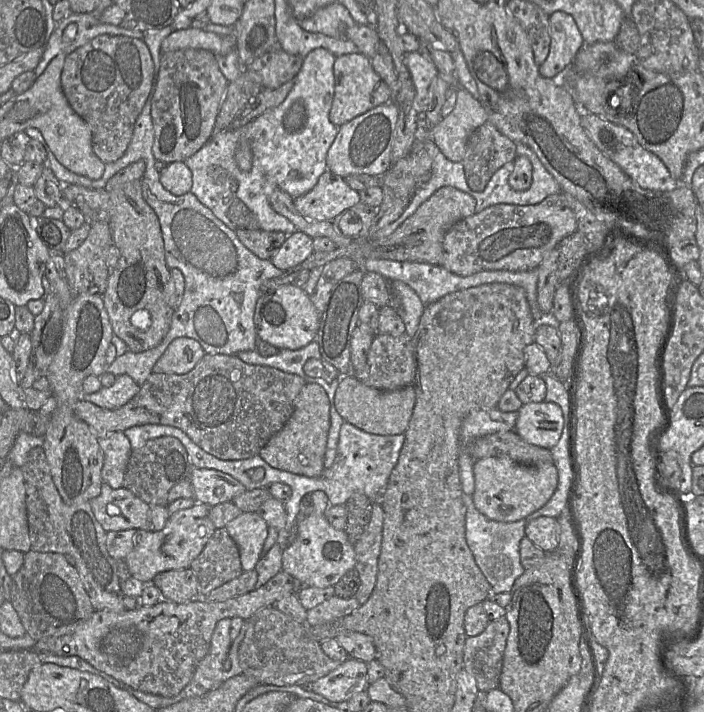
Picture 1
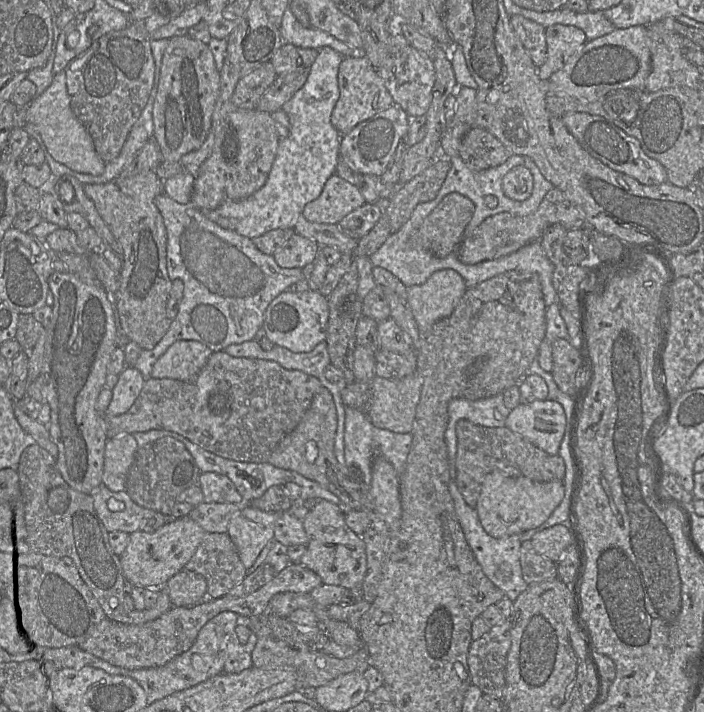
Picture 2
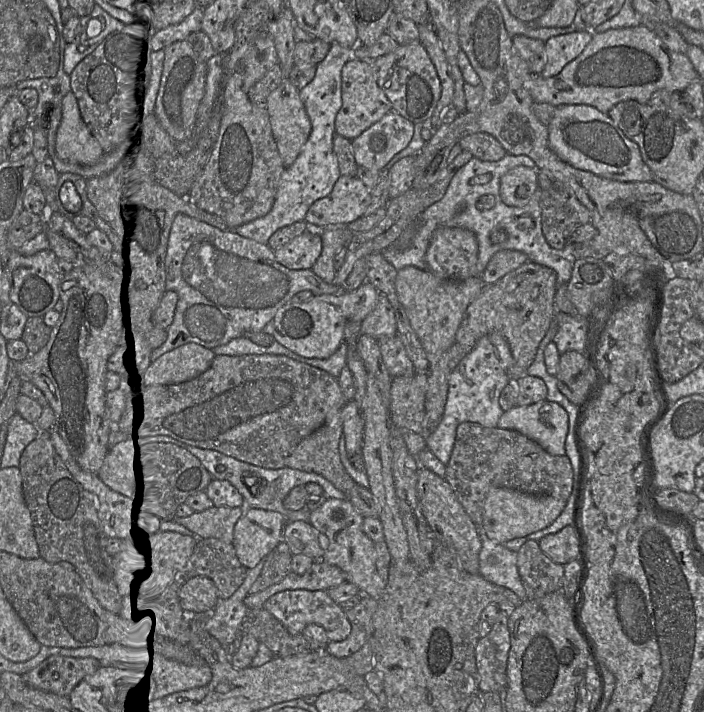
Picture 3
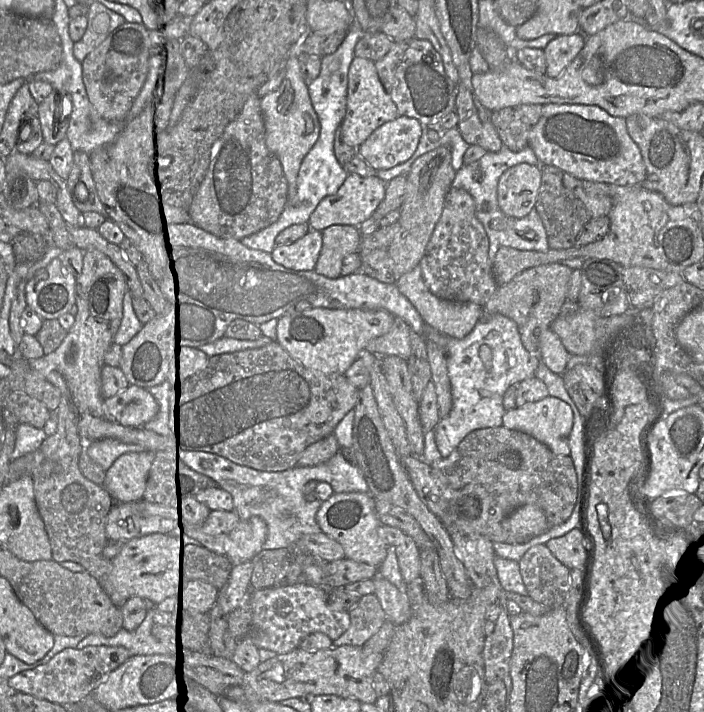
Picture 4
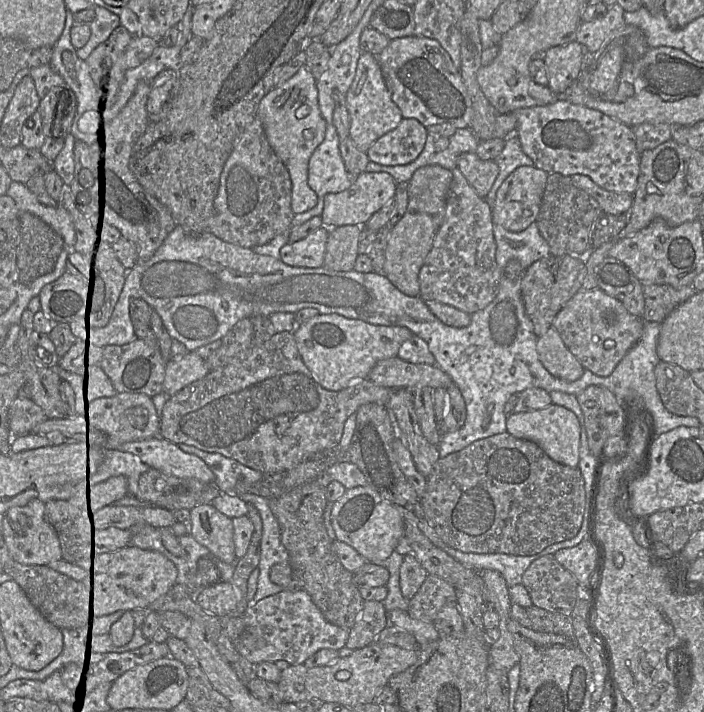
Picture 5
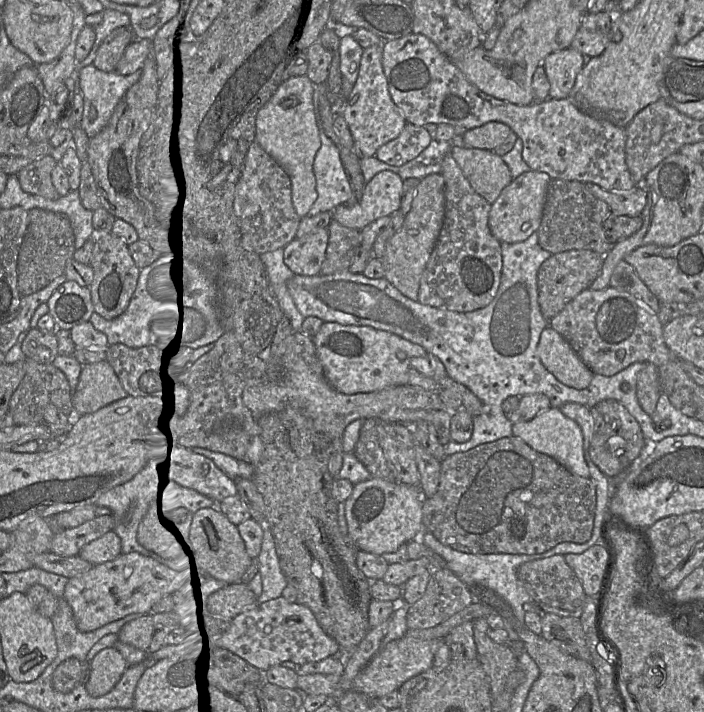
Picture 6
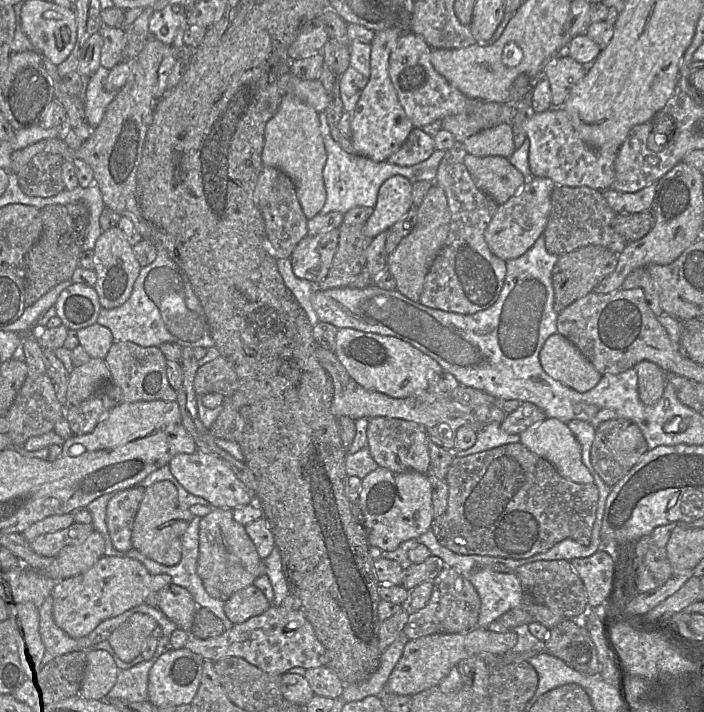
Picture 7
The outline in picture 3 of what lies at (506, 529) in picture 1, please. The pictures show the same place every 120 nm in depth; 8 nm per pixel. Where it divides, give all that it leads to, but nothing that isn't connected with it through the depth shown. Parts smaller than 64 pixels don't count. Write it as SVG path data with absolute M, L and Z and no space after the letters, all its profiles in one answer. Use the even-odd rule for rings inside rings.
M481 529L480 539L479 574L493 584L509 588L523 601L526 600L527 593L517 566L518 552L489 539Z

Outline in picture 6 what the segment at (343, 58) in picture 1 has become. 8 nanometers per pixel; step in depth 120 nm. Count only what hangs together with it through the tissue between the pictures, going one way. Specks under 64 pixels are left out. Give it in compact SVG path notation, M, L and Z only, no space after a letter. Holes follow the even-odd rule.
M382 44L364 49L354 87L342 102L341 114L351 131L355 150L361 157L374 156L379 147L395 139L407 123L390 96L382 66L382 54Z

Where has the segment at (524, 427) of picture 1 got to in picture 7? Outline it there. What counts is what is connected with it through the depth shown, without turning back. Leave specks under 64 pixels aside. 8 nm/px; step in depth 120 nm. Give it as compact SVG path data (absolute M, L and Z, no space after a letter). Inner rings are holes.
M546 418L523 431L520 442L549 461L564 478L580 484L594 483L582 461L581 445L567 423Z

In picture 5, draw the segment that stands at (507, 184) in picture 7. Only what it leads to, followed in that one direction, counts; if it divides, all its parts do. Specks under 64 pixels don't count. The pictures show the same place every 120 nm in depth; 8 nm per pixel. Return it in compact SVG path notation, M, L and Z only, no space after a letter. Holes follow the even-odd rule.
M475 152L459 155L457 168L481 198L486 197L499 173L494 160L482 160Z

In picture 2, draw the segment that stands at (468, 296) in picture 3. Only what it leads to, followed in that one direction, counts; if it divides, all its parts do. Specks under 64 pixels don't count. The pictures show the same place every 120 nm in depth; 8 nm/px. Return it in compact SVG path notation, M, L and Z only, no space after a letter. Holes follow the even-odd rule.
M451 269L433 273L421 285L407 287L408 303L419 335L437 321L450 316L466 290L463 278Z

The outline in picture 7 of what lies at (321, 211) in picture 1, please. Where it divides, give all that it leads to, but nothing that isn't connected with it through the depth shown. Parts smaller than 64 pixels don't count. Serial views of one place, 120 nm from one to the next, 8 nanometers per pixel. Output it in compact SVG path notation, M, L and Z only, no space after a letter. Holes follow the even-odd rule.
M393 175L381 185L373 213L364 226L364 234L374 238L388 231L406 216L413 206L412 182L401 175Z

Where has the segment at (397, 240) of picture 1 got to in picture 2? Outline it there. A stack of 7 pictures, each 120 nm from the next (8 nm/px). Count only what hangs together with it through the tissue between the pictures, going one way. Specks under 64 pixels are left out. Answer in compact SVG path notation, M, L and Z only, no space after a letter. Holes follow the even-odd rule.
M447 194L413 232L407 249L422 249L438 258L447 257L457 250L474 210L474 203L466 196Z

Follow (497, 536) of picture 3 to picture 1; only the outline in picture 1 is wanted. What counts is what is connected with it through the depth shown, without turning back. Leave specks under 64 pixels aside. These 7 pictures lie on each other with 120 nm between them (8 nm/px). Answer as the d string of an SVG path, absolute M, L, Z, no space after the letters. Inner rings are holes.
M486 457L475 461L474 492L476 509L490 520L515 522L544 506L555 492L558 473L554 463L525 466L505 457Z

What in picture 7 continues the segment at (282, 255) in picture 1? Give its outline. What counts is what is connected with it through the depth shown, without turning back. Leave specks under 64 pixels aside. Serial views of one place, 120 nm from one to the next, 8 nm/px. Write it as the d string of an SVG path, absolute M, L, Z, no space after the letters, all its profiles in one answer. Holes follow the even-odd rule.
M339 229L307 235L294 248L290 260L294 274L314 284L328 274L339 242Z

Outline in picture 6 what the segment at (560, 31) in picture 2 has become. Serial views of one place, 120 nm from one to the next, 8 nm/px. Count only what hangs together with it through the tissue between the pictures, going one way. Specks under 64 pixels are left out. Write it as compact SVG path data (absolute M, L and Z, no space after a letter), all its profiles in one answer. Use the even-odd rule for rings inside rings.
M569 47L545 57L543 66L550 83L549 97L568 98L584 65L584 57L578 50Z

